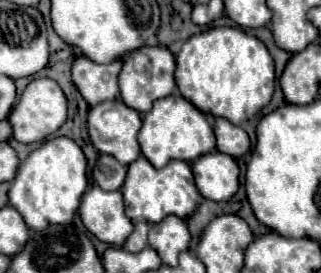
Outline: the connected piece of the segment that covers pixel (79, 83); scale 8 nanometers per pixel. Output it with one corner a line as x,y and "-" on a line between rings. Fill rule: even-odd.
79,56
71,68
73,82
85,98
85,102
89,102
89,106
97,106
99,102
119,98
119,72
121,60
115,60
111,64
95,64
83,56

